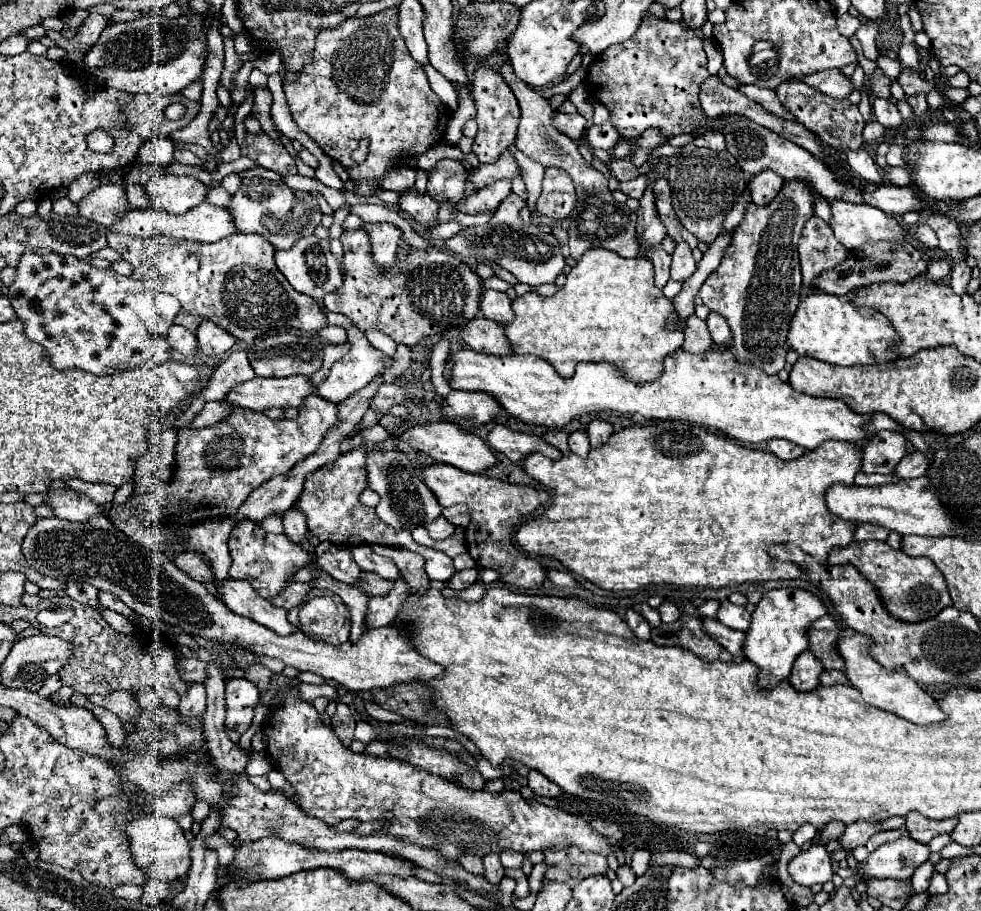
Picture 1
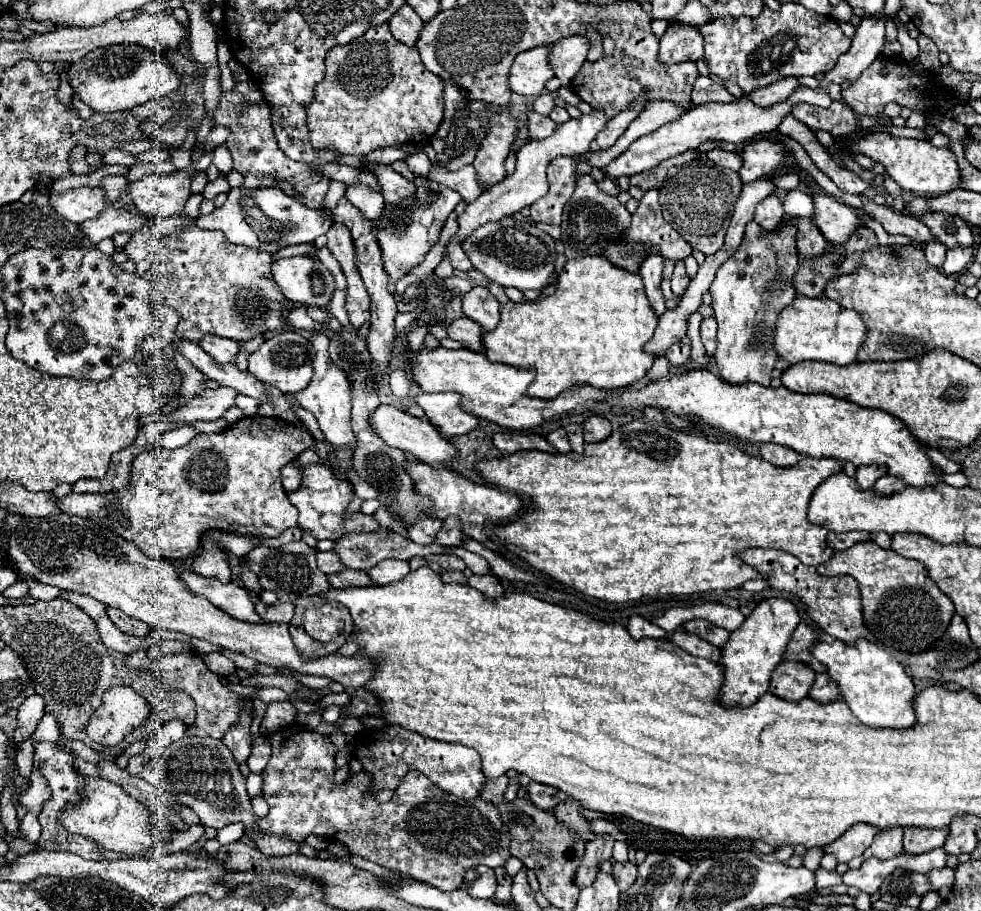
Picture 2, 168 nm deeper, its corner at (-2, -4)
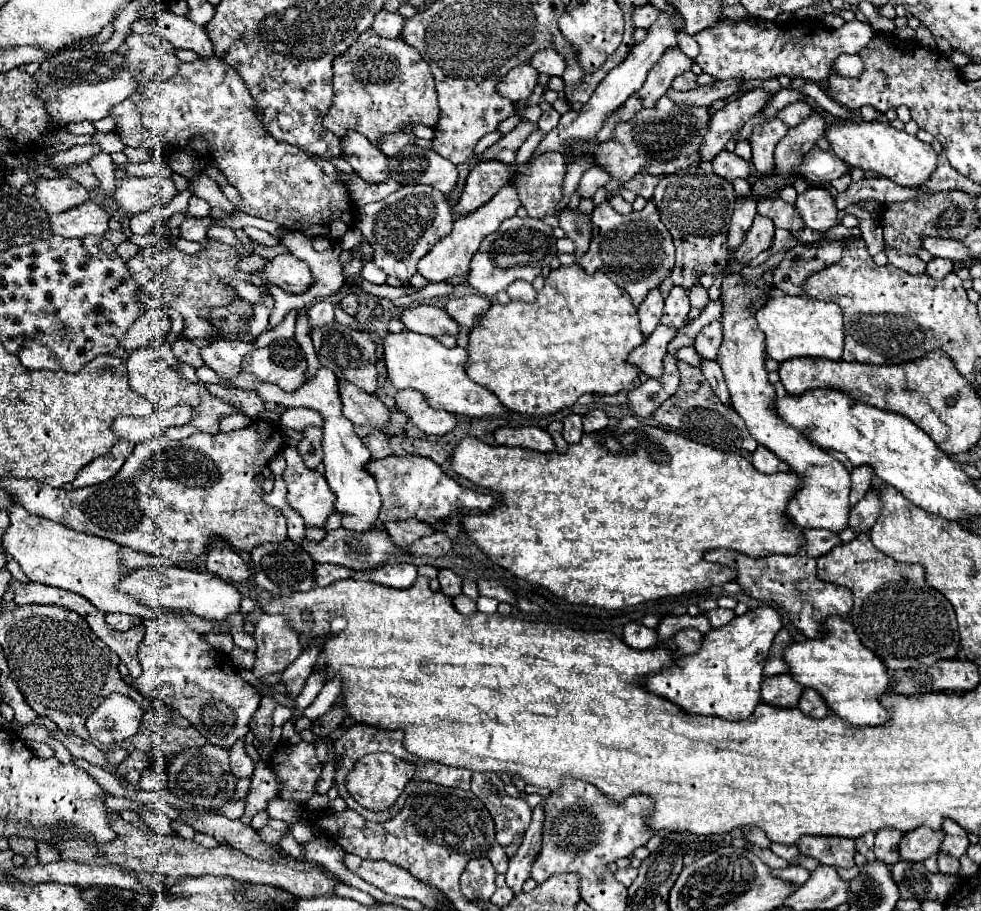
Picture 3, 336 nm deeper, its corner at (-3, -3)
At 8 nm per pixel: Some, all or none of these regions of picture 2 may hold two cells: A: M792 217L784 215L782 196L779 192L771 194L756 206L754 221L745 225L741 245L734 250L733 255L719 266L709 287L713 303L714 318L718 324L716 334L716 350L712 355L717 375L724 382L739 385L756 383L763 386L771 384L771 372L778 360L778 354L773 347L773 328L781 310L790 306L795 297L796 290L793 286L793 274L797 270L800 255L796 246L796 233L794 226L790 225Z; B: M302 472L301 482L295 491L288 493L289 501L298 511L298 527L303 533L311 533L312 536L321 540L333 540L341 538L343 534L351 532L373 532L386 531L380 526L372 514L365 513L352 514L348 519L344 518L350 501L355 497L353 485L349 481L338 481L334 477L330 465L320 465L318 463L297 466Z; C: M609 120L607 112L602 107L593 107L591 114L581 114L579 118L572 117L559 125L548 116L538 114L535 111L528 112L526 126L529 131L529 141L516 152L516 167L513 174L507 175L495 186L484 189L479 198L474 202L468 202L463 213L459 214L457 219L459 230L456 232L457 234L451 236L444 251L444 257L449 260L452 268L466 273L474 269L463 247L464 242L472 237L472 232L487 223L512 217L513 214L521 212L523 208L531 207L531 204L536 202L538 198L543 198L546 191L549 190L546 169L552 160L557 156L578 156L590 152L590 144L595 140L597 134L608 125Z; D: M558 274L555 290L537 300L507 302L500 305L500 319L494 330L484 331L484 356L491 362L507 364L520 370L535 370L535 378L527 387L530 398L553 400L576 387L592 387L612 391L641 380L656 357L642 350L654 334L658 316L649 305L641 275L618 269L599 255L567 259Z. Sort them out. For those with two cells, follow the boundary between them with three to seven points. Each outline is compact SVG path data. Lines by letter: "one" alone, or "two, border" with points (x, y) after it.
A: two, border (784, 215), (779, 228), (772, 232), (766, 232), (754, 221)
B: one
C: two, border (557, 124), (554, 130), (546, 137), (529, 140)
D: one

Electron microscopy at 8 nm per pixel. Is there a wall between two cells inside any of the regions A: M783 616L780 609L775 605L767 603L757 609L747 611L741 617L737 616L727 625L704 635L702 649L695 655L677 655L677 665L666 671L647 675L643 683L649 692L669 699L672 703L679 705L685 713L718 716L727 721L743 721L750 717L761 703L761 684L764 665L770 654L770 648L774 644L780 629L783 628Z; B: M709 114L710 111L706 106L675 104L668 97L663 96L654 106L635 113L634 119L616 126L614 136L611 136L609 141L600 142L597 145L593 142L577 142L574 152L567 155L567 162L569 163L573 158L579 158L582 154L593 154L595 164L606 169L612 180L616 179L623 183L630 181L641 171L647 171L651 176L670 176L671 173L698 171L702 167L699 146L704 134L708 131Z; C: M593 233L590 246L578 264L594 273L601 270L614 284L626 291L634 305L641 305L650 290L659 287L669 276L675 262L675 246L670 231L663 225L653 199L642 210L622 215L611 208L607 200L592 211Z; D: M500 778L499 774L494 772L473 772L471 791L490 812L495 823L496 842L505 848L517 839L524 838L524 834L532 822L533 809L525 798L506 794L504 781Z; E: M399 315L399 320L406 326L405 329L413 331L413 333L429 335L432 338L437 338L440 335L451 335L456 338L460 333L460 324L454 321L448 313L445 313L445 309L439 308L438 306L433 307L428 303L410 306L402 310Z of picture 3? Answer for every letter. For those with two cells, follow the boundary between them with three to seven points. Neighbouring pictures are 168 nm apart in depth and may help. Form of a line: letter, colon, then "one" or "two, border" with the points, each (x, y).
A: one
B: one
C: one
D: one
E: one

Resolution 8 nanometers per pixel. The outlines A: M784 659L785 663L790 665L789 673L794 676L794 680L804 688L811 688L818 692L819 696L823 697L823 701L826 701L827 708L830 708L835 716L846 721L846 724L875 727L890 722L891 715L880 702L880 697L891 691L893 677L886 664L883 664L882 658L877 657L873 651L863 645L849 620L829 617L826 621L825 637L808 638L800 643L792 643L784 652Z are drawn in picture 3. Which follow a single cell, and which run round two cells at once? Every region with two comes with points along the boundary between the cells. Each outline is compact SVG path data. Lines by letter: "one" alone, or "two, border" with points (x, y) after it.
A: one

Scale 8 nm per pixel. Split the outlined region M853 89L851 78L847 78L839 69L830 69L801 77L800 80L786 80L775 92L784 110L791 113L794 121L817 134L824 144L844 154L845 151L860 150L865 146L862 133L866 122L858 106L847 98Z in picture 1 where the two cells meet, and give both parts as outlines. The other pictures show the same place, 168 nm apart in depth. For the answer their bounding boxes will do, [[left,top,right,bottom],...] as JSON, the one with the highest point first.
[[800,69,854,99],[775,79,866,154]]

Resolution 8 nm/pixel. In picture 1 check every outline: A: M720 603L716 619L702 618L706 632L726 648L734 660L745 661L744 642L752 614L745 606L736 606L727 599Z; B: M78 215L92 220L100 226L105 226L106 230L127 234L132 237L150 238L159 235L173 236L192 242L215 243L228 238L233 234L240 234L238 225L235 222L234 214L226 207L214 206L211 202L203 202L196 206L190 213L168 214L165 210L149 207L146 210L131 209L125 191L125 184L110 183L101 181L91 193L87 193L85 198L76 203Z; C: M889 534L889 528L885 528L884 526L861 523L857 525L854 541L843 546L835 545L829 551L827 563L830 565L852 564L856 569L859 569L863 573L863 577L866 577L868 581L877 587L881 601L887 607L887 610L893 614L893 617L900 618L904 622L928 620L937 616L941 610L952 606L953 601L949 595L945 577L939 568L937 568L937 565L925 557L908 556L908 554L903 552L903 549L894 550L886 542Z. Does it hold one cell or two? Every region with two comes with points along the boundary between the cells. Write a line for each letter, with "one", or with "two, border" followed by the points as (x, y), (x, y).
A: two, border (716, 618), (720, 623), (728, 627), (745, 631)
B: two, border (132, 209), (119, 219), (107, 229)
C: two, border (854, 541), (869, 538), (885, 542)

